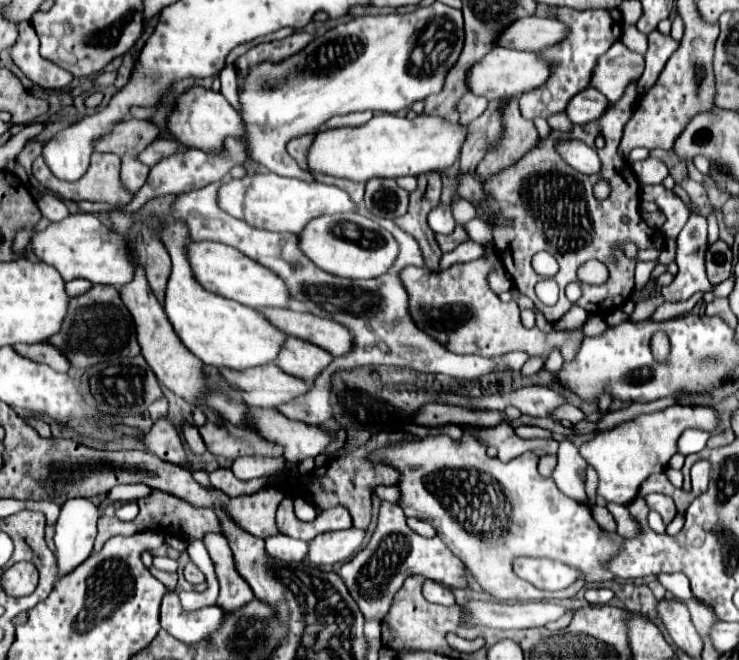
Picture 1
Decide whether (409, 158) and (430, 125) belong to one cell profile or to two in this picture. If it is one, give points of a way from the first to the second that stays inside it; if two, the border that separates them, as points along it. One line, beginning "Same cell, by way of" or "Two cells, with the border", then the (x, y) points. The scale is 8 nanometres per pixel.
Same cell, by way of (409, 157)

